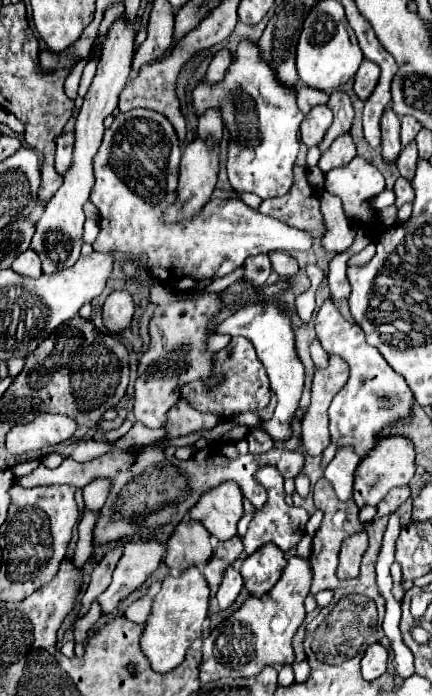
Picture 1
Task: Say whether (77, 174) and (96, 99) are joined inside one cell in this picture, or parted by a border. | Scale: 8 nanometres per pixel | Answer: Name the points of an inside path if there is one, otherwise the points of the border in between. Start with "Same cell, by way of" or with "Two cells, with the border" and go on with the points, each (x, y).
Same cell, by way of (89, 137)

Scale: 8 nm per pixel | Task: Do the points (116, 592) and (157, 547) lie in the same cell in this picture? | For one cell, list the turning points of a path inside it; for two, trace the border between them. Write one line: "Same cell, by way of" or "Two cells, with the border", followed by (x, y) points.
Same cell, by way of (125, 590)

